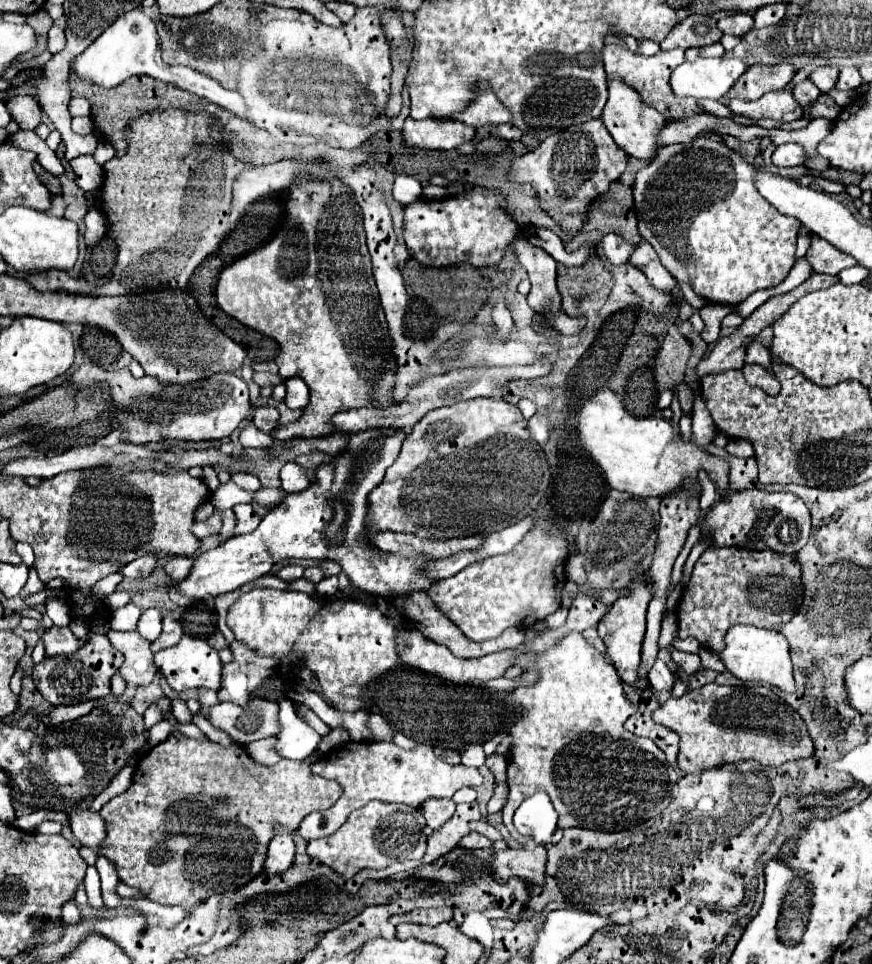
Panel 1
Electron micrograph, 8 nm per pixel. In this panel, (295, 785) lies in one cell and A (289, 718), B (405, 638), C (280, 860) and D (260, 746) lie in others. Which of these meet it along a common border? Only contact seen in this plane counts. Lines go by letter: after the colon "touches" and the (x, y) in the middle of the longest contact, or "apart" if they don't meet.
A: touches (292, 759)
B: apart
C: touches (269, 845)
D: touches (266, 764)

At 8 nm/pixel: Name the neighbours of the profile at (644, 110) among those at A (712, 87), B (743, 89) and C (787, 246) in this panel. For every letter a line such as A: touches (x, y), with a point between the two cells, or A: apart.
A: apart
B: apart
C: touches (654, 154)

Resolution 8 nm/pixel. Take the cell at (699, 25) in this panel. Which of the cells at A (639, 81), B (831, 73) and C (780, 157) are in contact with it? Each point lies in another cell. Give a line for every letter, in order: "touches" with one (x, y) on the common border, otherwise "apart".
A: touches (673, 49)
B: apart
C: apart

